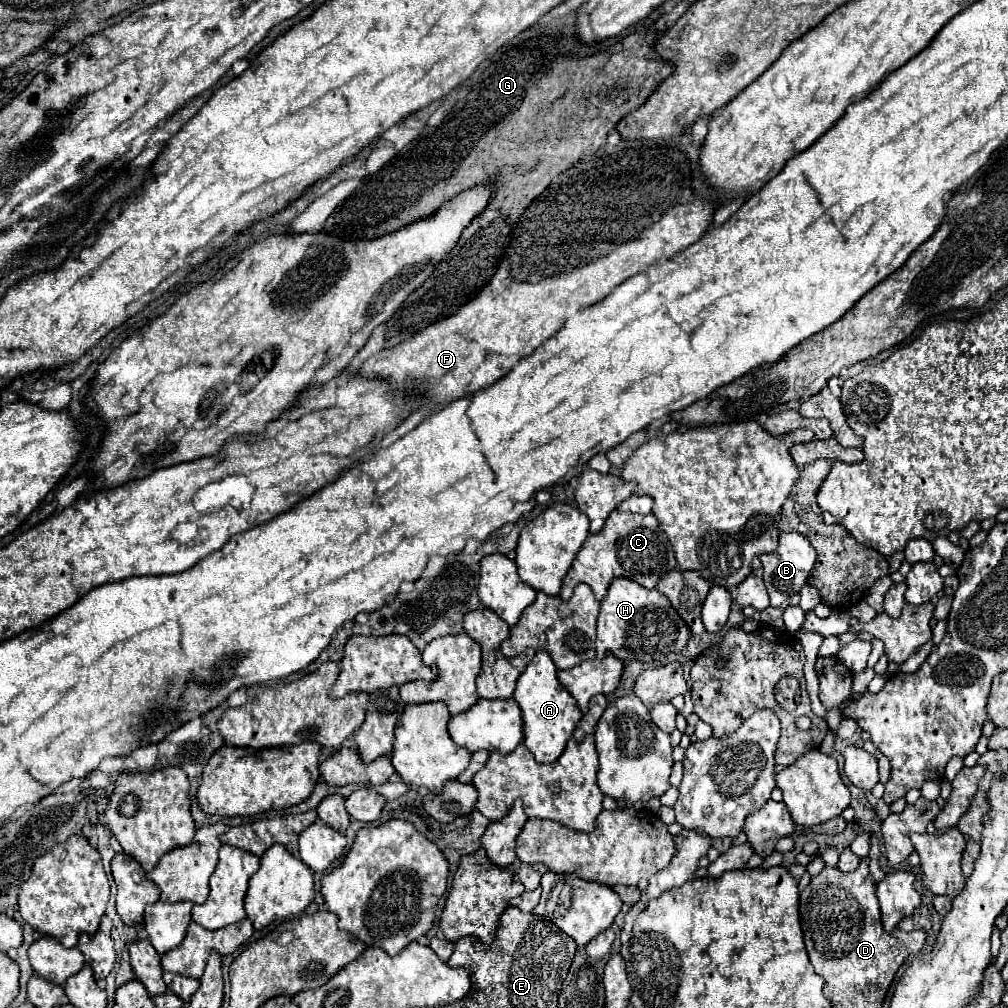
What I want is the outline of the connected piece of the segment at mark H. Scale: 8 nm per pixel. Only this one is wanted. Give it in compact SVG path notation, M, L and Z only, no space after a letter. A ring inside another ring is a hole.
M613 579L607 591L607 597L601 601L599 619L597 619L597 657L603 659L605 651L613 653L617 659L625 661L645 661L651 663L671 651L683 651L691 633L687 631L683 619L667 603L657 589L645 589L643 585L631 579Z

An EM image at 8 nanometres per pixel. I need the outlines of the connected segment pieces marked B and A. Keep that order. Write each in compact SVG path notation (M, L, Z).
M781 533L779 535L779 547L773 553L765 553L761 555L761 567L763 567L763 581L771 599L773 607L779 607L781 603L789 601L793 595L797 595L801 591L801 587L807 583L809 571L813 569L817 559L815 549L811 547L811 541L801 535L801 533Z
M537 651L527 669L519 675L513 699L519 703L523 711L523 743L533 753L539 763L553 763L565 749L567 739L573 735L581 719L581 711L571 699L569 691L557 679L557 667L551 663L547 651Z

